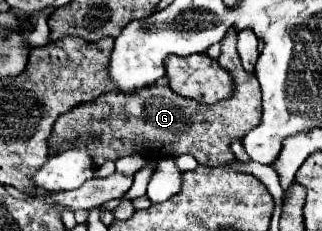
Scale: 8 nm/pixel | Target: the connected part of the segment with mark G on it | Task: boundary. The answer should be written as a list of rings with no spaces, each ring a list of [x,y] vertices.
[[[230,30],[220,44],[222,56],[218,58],[218,64],[226,68],[236,82],[236,92],[230,100],[202,106],[196,100],[186,100],[184,96],[178,96],[168,86],[146,86],[134,90],[132,94],[102,94],[92,102],[72,108],[56,120],[48,140],[48,154],[64,150],[64,142],[76,142],[80,134],[92,134],[92,138],[98,140],[92,142],[88,150],[92,150],[92,160],[96,164],[102,164],[106,160],[116,162],[118,158],[130,154],[142,154],[148,160],[190,154],[198,160],[198,164],[204,166],[234,162],[236,158],[230,150],[230,142],[234,138],[244,138],[252,128],[260,124],[260,86],[258,80],[246,74],[240,64],[240,56],[236,52],[236,32]]]

